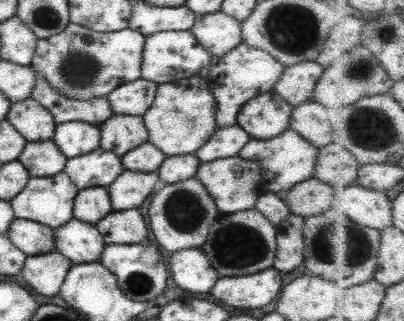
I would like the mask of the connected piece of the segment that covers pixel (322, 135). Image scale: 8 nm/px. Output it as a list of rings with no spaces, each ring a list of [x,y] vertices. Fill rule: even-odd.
[[[312,101],[294,106],[290,114],[290,129],[315,148],[331,144],[327,108]]]

